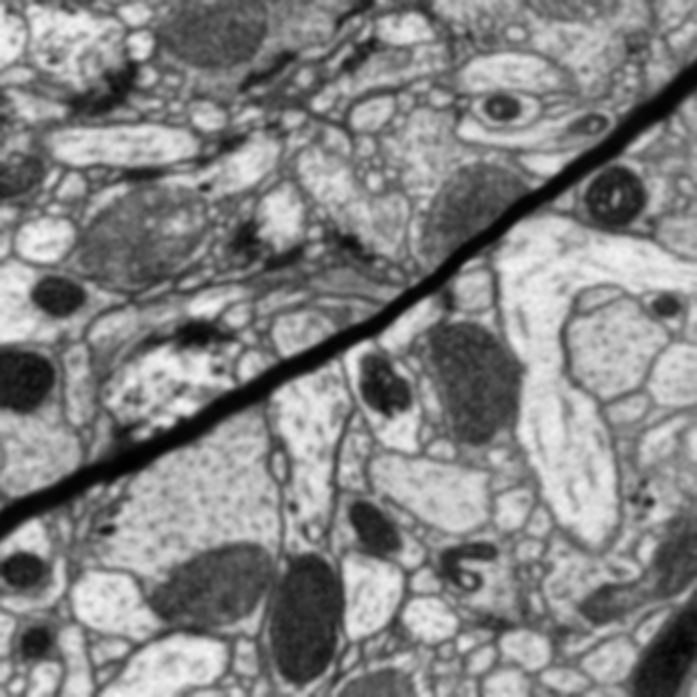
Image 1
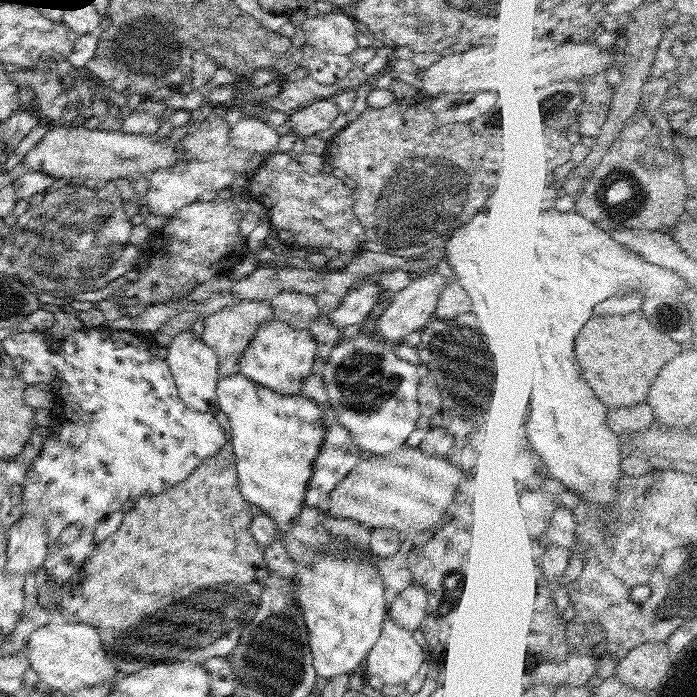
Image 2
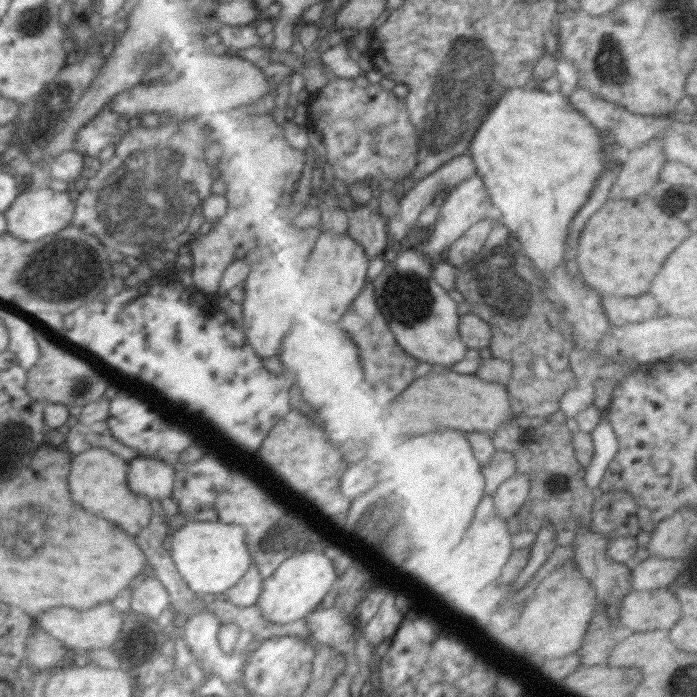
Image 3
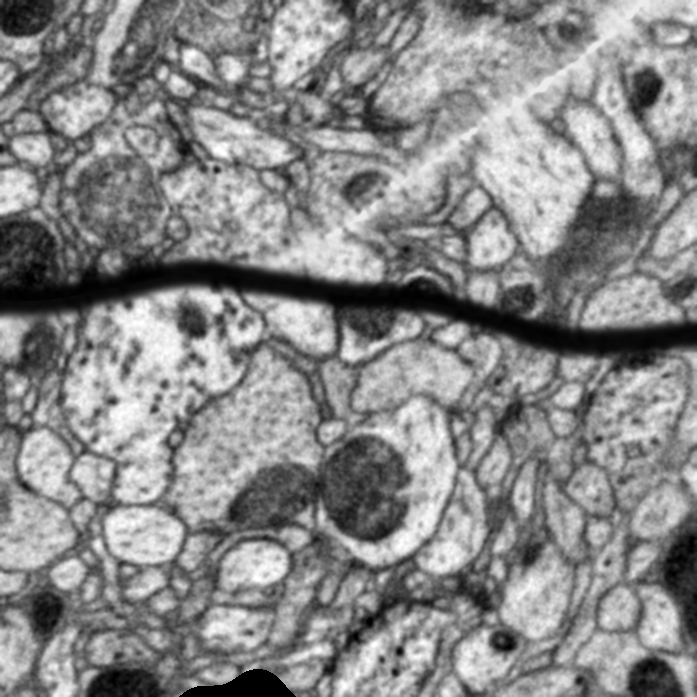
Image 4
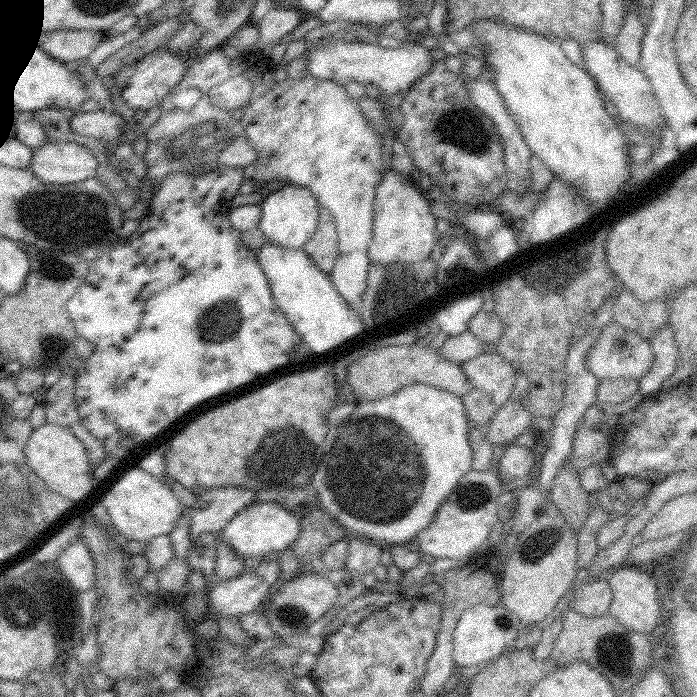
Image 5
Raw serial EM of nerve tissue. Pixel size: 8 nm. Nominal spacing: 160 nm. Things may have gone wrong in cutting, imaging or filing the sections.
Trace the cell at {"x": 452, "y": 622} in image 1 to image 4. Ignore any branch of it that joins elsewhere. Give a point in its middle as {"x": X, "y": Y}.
{"x": 464, "y": 530}

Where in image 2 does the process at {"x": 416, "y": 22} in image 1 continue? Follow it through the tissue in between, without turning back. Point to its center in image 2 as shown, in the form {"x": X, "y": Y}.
{"x": 336, "y": 34}

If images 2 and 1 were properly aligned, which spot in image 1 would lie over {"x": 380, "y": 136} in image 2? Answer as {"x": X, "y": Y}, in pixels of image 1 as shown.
{"x": 440, "y": 135}

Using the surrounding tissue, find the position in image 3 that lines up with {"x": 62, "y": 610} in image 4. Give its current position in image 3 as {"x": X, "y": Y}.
{"x": 144, "y": 650}

